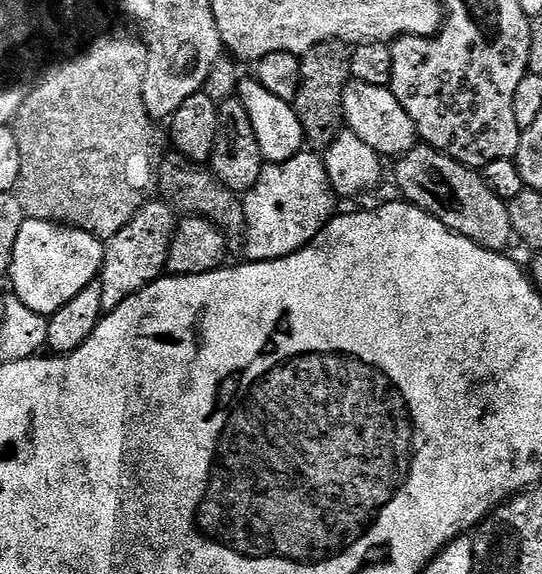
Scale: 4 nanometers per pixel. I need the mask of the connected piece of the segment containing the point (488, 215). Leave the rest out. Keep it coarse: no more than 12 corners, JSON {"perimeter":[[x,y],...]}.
{"perimeter":[[423,144],[395,159],[403,201],[487,250],[514,242],[483,173]]}

